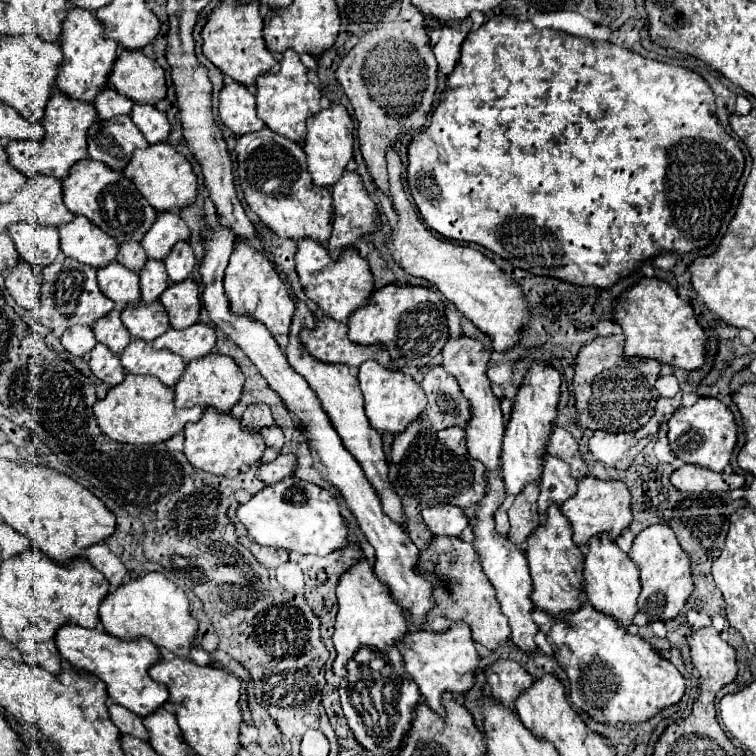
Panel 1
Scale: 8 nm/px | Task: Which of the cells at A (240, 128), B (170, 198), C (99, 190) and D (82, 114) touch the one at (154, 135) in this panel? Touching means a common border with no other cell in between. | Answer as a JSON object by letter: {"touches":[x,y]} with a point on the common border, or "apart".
{"A":"apart","B":{"touches":[157,142]},"C":"apart","D":"apart"}

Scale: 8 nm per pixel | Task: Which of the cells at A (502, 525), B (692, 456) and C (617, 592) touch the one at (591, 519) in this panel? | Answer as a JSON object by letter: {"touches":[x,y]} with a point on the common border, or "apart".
{"A":"apart","B":"apart","C":{"touches":[600,534]}}

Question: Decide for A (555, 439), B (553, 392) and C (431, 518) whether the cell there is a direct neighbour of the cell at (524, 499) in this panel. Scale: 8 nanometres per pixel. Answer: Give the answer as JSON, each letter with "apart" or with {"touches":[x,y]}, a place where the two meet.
{"A":"apart","B":{"touches":[524,487]},"C":"apart"}

